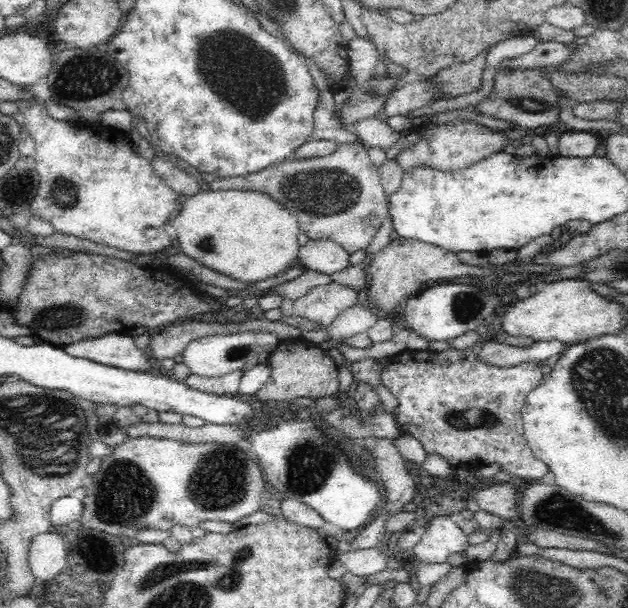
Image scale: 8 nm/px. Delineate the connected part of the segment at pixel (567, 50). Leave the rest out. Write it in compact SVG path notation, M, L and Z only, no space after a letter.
M555 41L540 42L531 52L511 60L502 59L499 67L510 69L541 69L542 67L561 65L573 56L573 44Z

